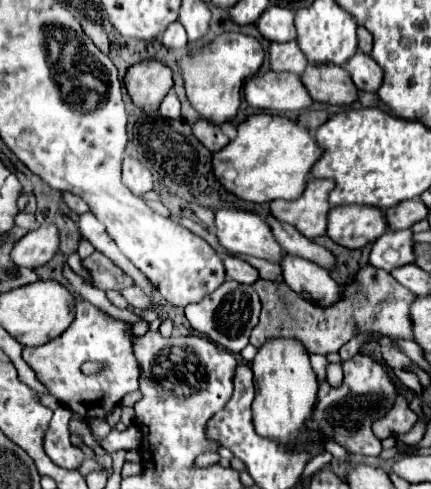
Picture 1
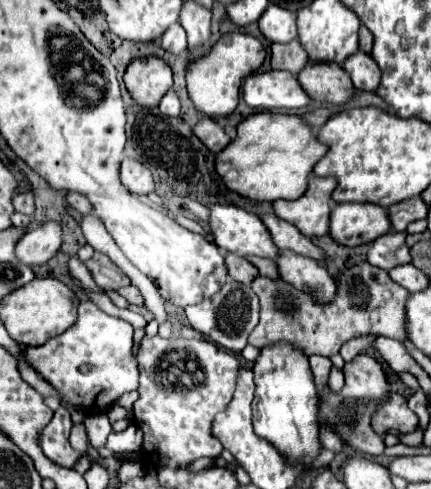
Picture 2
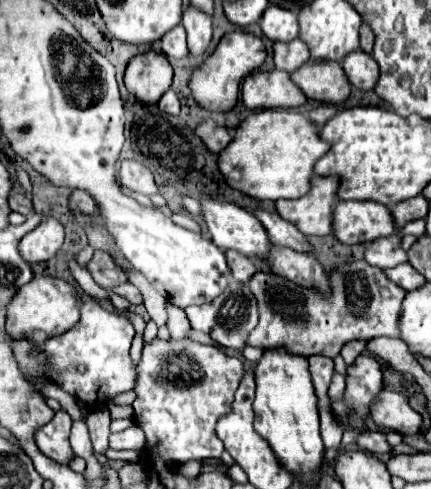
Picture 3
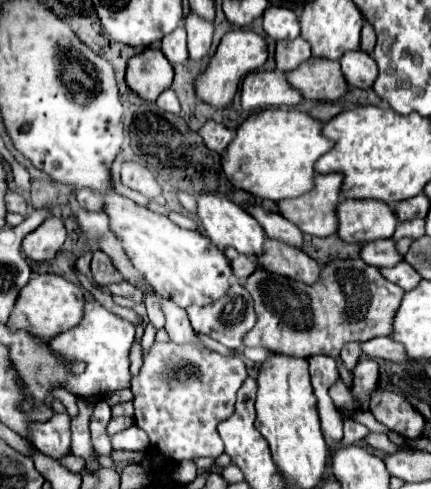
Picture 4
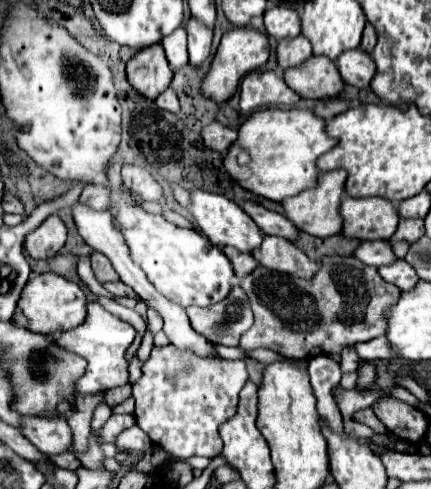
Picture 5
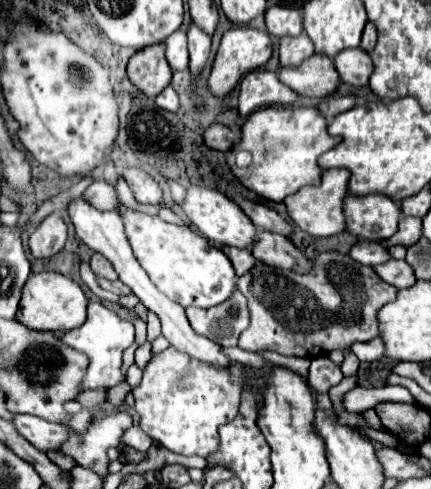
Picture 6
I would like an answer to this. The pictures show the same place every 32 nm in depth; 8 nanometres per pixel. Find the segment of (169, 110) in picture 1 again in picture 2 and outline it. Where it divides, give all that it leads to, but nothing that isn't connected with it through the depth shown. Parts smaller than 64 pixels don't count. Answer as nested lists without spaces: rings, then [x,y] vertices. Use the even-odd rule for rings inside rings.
[[[168,90],[166,96],[162,98],[160,112],[166,114],[166,116],[172,116],[172,118],[176,118],[180,114],[180,100],[178,100],[178,96],[176,96],[174,90]]]

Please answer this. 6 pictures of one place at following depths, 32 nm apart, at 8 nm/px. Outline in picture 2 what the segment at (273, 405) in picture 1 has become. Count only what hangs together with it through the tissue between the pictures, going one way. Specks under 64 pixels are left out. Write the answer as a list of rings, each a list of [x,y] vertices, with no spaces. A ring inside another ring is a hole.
[[[276,342],[260,350],[252,372],[256,382],[256,396],[252,402],[256,434],[270,440],[288,460],[302,460],[308,466],[322,448],[316,422],[318,392],[316,382],[312,380],[308,356],[296,352],[288,342]]]

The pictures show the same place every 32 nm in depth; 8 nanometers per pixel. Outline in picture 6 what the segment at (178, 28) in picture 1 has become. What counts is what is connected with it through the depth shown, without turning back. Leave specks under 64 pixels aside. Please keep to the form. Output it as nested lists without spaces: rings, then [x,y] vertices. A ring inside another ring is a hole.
[[[176,30],[172,36],[168,36],[168,40],[164,40],[166,44],[166,60],[170,64],[172,70],[186,70],[188,68],[188,50],[186,50],[186,32]]]

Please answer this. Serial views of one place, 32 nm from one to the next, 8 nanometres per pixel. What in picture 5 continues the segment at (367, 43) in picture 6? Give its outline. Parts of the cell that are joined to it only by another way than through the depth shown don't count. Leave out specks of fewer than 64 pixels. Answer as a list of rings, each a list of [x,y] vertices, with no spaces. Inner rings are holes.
[[[366,22],[364,32],[362,32],[362,44],[360,44],[360,48],[370,54],[374,50],[374,46],[376,46],[376,30],[374,30],[374,26],[370,22]]]

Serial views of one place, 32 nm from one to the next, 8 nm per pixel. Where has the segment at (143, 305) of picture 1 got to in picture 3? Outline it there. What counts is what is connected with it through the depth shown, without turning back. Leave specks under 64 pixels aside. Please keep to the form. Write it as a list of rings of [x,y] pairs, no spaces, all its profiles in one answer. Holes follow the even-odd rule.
[[[126,282],[126,284],[122,284],[122,286],[116,286],[114,292],[120,294],[120,296],[124,296],[124,298],[128,298],[132,304],[142,304],[142,294],[140,294],[140,290],[138,290],[134,284],[130,284],[130,282]]]

